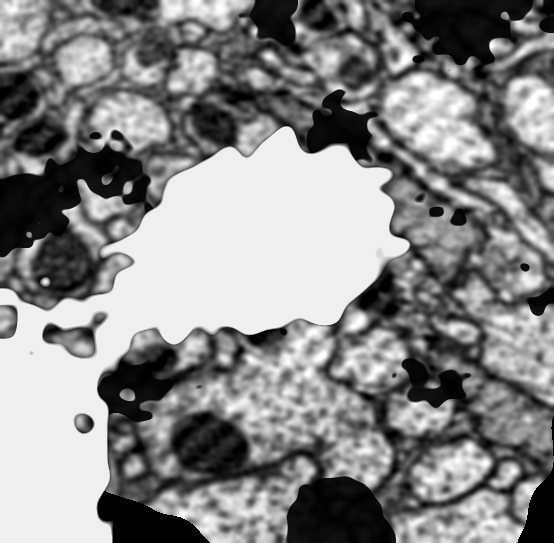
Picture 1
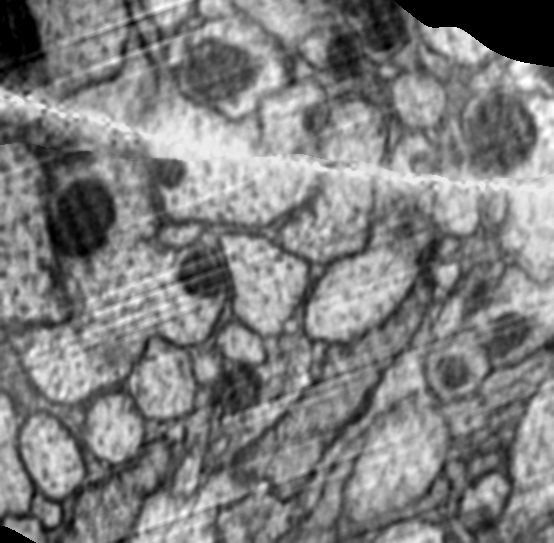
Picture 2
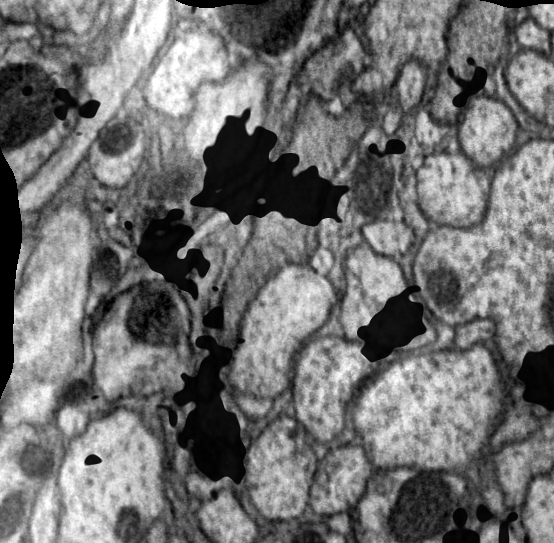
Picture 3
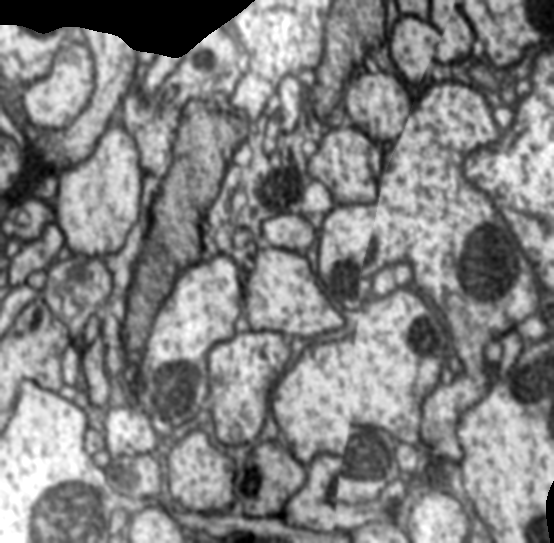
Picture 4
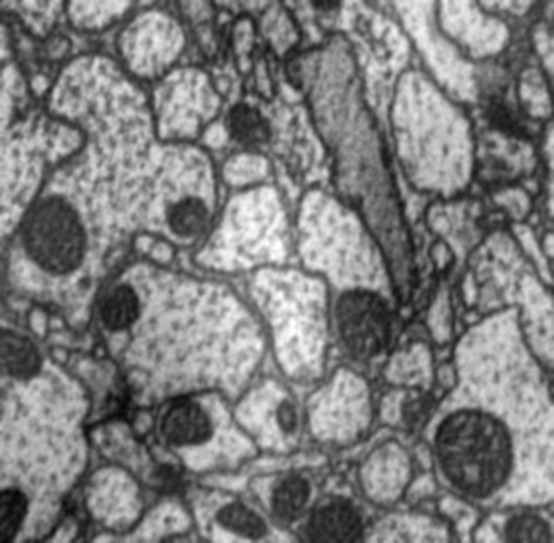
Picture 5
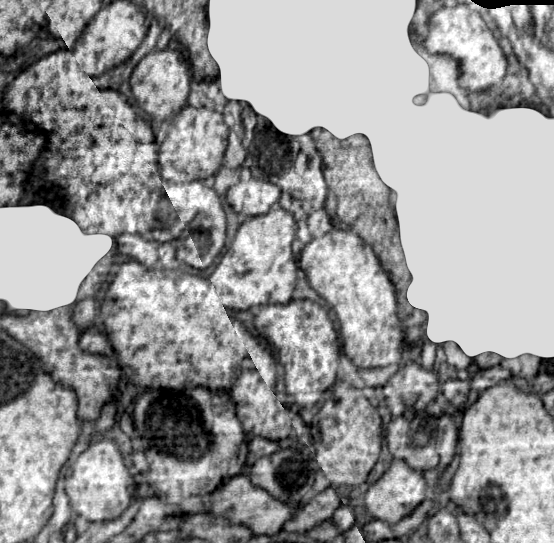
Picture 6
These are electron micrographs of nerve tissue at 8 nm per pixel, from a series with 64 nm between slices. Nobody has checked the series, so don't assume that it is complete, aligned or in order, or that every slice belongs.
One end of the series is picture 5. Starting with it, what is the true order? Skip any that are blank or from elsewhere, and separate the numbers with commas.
5, 4, 1, 2, 6, 3

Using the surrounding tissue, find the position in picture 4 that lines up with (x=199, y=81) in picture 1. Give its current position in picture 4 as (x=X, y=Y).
(x=136, y=419)

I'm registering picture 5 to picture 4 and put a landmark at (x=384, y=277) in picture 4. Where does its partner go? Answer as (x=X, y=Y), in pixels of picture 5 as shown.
(x=161, y=247)

